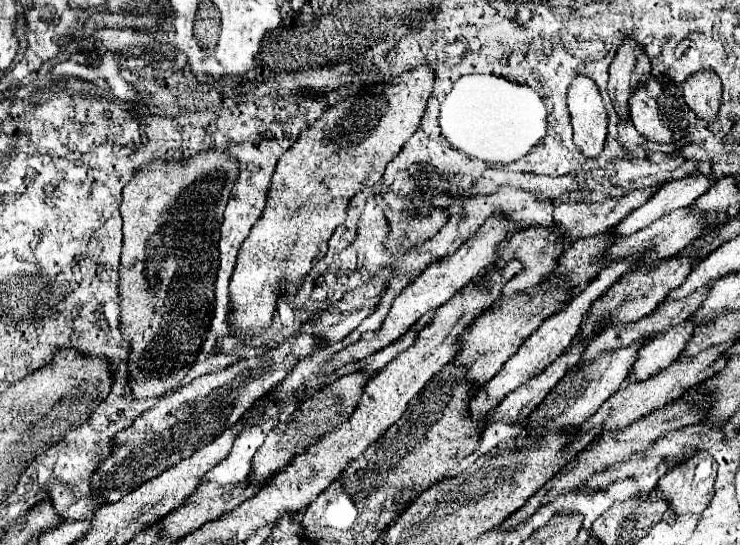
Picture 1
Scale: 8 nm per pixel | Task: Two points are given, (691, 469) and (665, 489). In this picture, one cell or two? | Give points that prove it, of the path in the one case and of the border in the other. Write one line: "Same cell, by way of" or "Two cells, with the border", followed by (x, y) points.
Same cell, by way of (683, 490)

